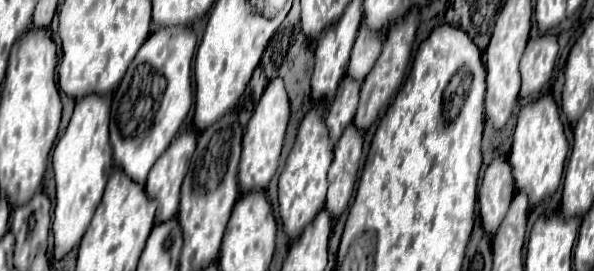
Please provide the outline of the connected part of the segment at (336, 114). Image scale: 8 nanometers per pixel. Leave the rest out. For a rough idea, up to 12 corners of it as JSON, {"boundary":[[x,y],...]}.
{"boundary":[[349,76],[339,84],[325,118],[333,146],[353,124],[361,84]]}

